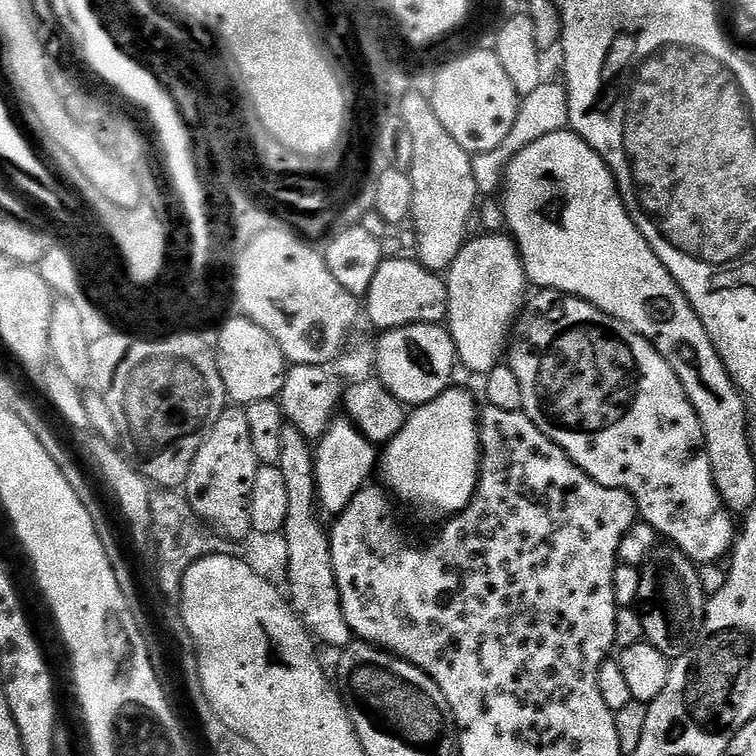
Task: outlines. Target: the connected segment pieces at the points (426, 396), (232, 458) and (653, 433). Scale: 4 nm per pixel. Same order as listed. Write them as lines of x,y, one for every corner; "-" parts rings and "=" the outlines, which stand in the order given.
411,324
401,328
385,331
378,340
375,375
385,390
394,398
398,398
405,406
429,404
434,398
441,396
453,383
452,375
458,369
456,347
452,334
447,327
438,324
=
240,406
225,408
190,466
186,497
193,513
209,525
220,527
219,531
229,540
247,541
252,532
254,478
261,467
254,454
247,411
=
564,296
563,298
557,300
560,301
558,301
557,304
553,306
553,308
546,309
545,312
533,322
532,329
530,329
529,332
521,338
520,344
513,343
511,345
510,351
506,356
507,367
510,367
514,370
514,374
518,377
518,386
522,386
522,402
524,403
522,411
524,415
529,416
529,418
531,418
531,420
534,422
534,426
538,430
542,430
542,434
546,434
546,438
550,438
552,441
554,441
554,443
556,443
558,447
561,448
561,450
565,452
567,456
569,456
569,458
572,459
576,465
578,465
578,467
586,473
588,477
590,477
591,480
598,482
607,488
621,488
624,492
628,492
630,495
632,495
632,497
636,500
636,510
639,519
643,521
643,523
649,524
649,526
651,526
651,528
653,528
657,534
663,537
663,539
665,536
665,538
668,539
665,541
667,541
669,545
679,548
680,551
683,552
693,564
697,566
703,566
706,564
715,564
717,562
723,561
723,556
725,555
725,559
725,557
727,557
729,553
733,551
734,541
738,535
738,524
736,528
735,522
732,521
732,519
734,519
733,513
726,505
724,505
724,500
720,497
720,492
716,488
716,482
714,480
714,474
712,473
710,458
708,457
708,450
704,446
704,427
700,425
698,414
694,410
694,406
690,402
690,398
686,394
686,390
682,386
682,382
677,378
672,367
668,365
668,362
662,358
662,354
654,347
654,345
652,345
652,342
646,339
645,336
639,336
629,324
623,324
623,322
620,320
615,320
613,316
607,316
602,309
596,308
593,306
593,304
586,302
585,300
579,300
577,296

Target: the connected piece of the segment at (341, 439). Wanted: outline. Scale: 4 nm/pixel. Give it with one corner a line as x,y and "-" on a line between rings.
336,418
320,437
314,453
319,507
324,512
332,512
331,514
344,512
354,497
371,481
368,479
372,472
374,476
374,469
378,464
377,445
366,439
351,420

